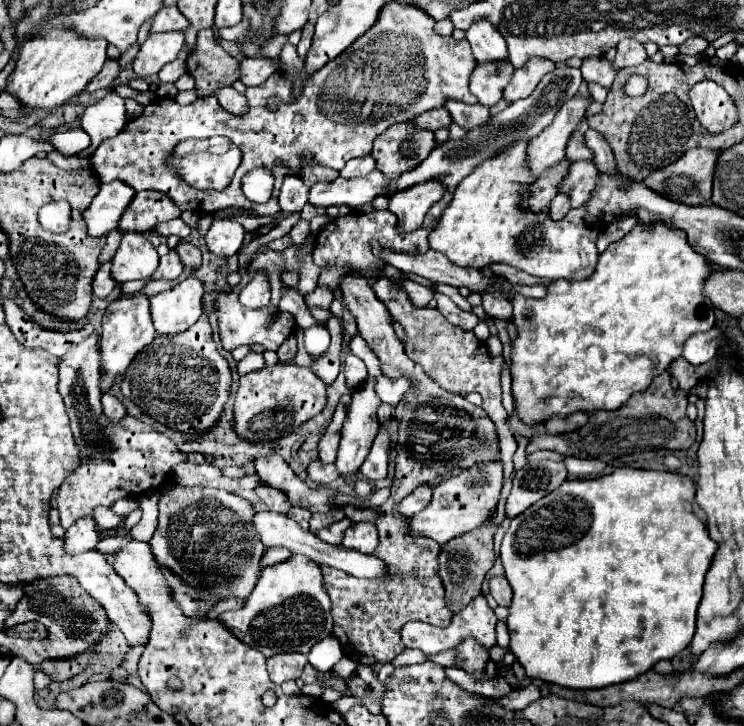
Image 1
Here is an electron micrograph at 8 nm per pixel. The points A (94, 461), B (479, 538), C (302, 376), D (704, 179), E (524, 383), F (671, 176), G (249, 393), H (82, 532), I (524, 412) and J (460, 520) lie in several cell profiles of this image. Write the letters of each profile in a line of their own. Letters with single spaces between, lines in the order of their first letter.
A
B
C G
D F
E I
H
J

